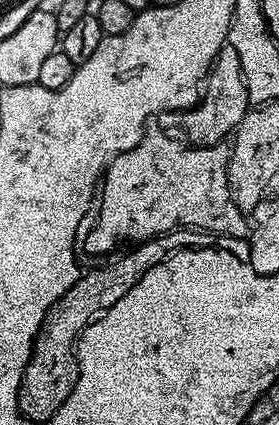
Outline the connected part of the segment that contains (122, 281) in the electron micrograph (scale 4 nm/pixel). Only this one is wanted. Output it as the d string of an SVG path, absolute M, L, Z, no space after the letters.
M176 230L142 241L134 250L128 251L131 252L128 256L120 255L115 258L120 260L112 259L110 262L100 263L103 264L100 268L85 273L72 288L62 289L57 302L53 302L53 306L45 314L39 333L35 335L35 345L21 374L19 405L22 408L61 407L79 382L79 360L71 360L71 355L75 352L75 339L84 335L87 325L98 320L114 304L119 304L121 298L125 298L125 294L133 290L133 286L142 276L146 276L151 269L160 267L166 261L163 259L173 255L178 248L199 248L202 244L213 242L223 251L220 253L228 257L244 262L249 258L249 243L244 238L216 236L213 232L198 230Z

